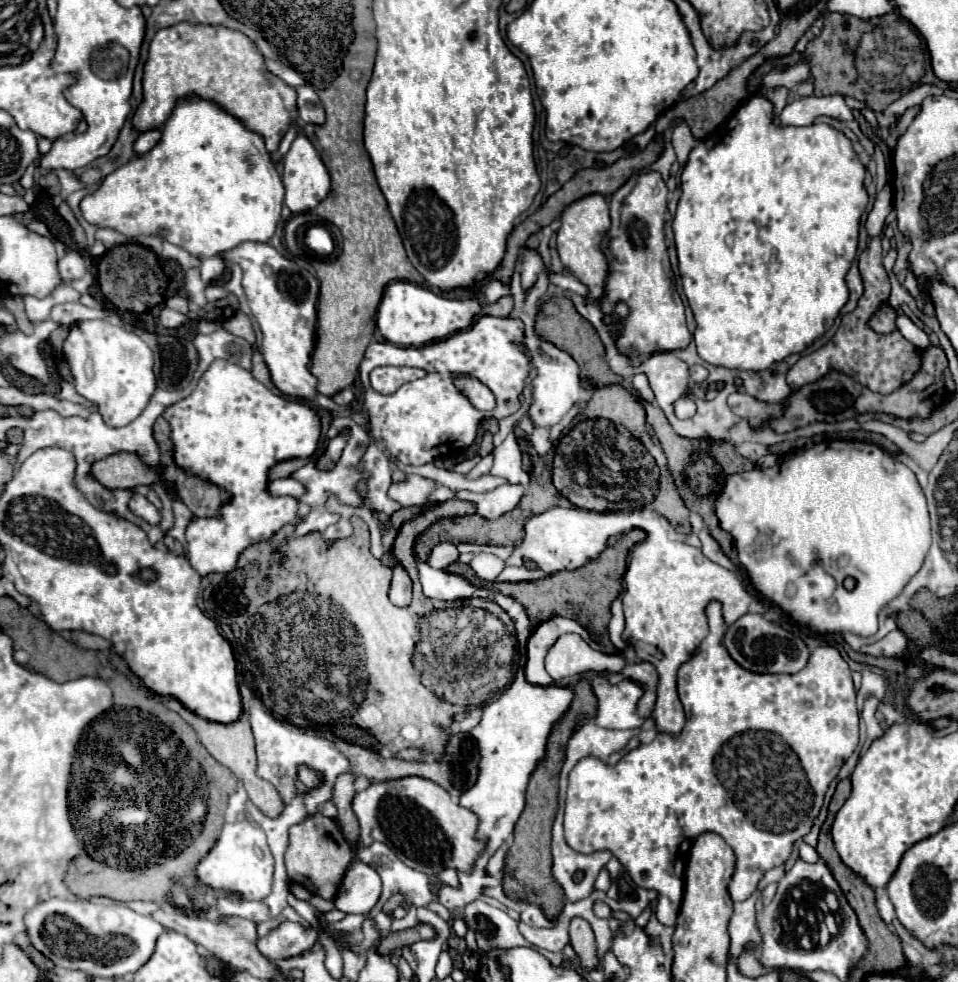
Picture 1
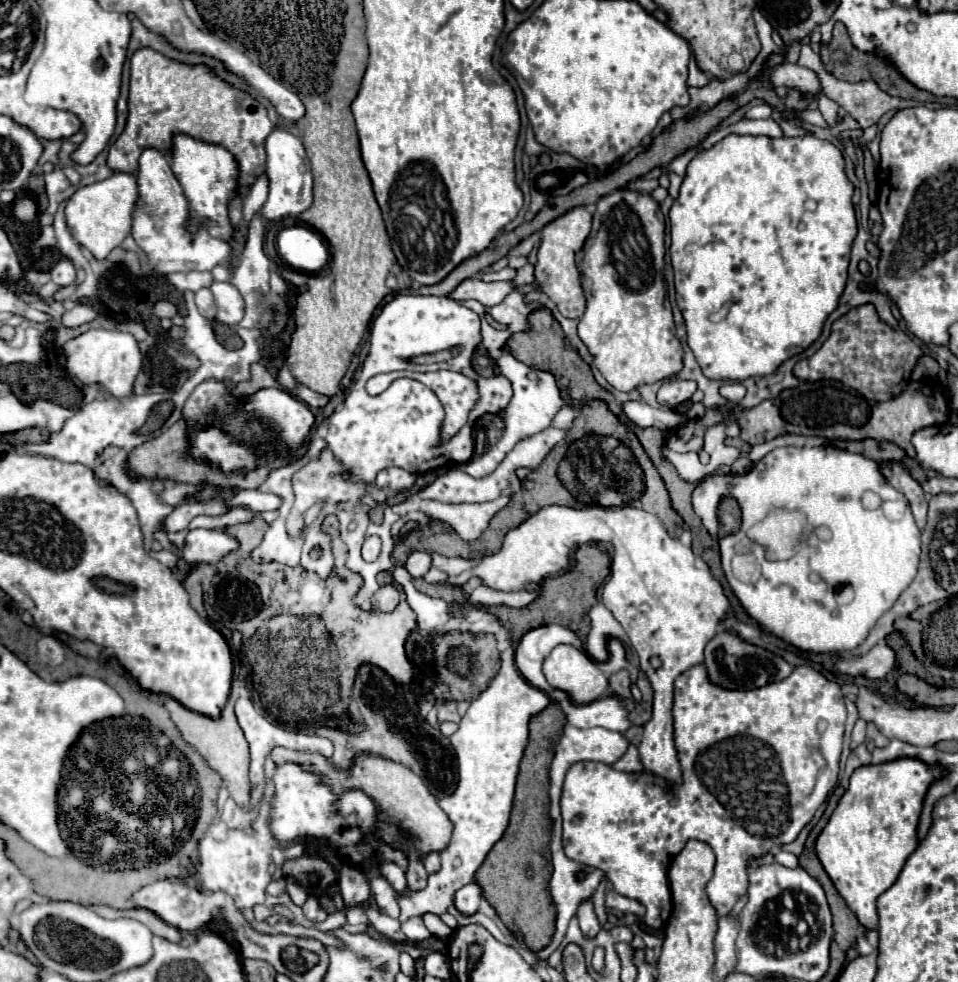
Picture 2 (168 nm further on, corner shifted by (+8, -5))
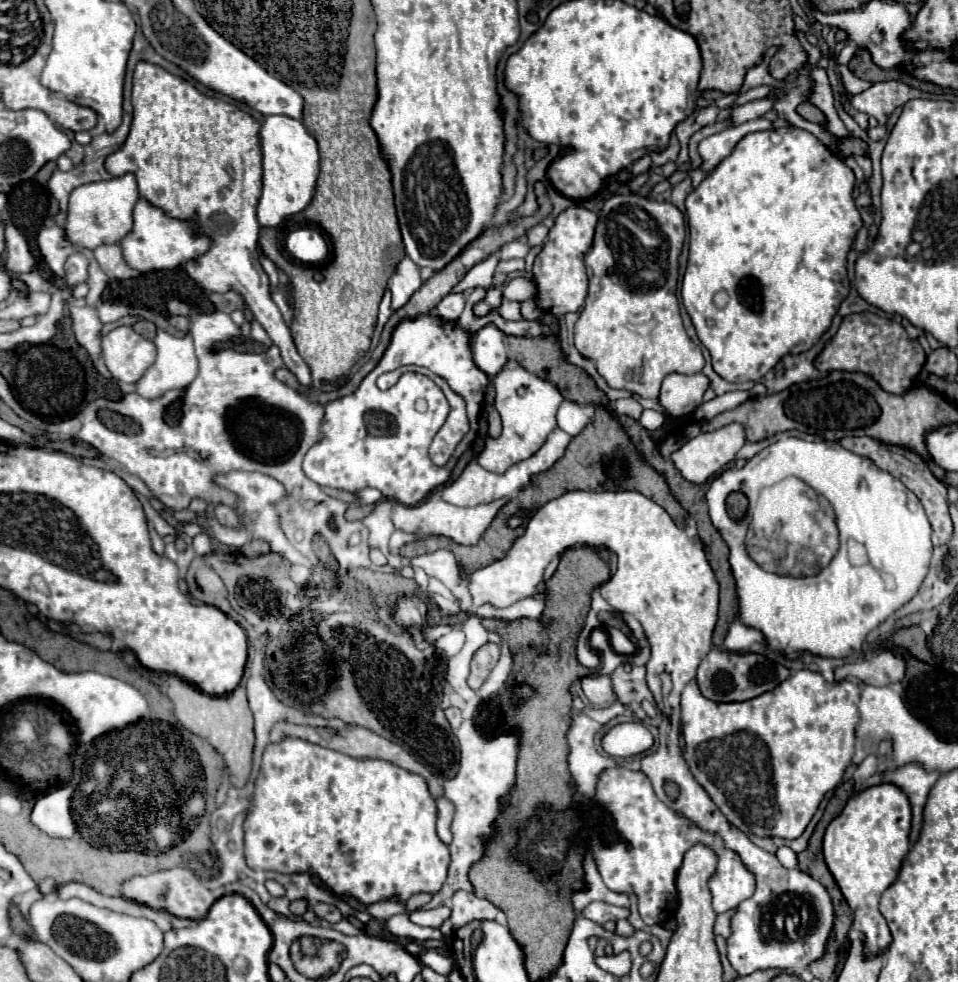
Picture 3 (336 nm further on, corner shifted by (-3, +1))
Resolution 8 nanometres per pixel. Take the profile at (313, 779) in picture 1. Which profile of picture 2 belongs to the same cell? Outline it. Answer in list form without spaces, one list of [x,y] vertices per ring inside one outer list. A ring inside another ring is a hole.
[[[273,747],[271,751],[271,759],[275,763],[299,763],[305,765],[317,773],[323,775],[323,779],[337,791],[345,791],[349,787],[355,789],[363,789],[365,793],[369,793],[379,809],[379,835],[385,843],[391,843],[399,849],[403,849],[411,863],[405,871],[407,875],[407,891],[419,891],[425,887],[425,867],[423,861],[419,857],[425,857],[429,851],[441,851],[447,847],[449,839],[451,839],[451,831],[453,831],[453,823],[447,819],[447,815],[443,813],[443,809],[437,805],[437,799],[429,793],[427,785],[405,765],[395,763],[391,759],[383,759],[381,755],[373,755],[373,753],[363,753],[353,757],[351,767],[349,769],[335,769],[335,765],[331,763],[331,759],[323,759],[323,755],[315,755],[315,753],[301,753],[301,751],[291,751],[287,747]]]

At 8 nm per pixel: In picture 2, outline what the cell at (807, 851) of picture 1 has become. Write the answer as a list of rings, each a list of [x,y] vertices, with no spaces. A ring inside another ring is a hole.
[[[779,851],[779,853],[775,855],[775,861],[777,861],[779,865],[783,865],[783,867],[789,867],[789,869],[795,869],[795,867],[799,865],[799,859],[797,859],[793,853],[787,853],[787,851]]]

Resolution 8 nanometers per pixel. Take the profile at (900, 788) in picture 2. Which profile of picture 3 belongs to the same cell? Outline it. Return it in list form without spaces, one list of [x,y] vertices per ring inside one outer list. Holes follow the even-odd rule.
[[[880,783],[866,787],[852,797],[844,811],[826,827],[824,857],[830,873],[834,875],[844,899],[854,911],[854,929],[864,933],[866,955],[884,951],[890,941],[890,929],[878,909],[880,893],[886,891],[898,877],[902,861],[910,851],[912,809],[908,795],[896,783]]]

